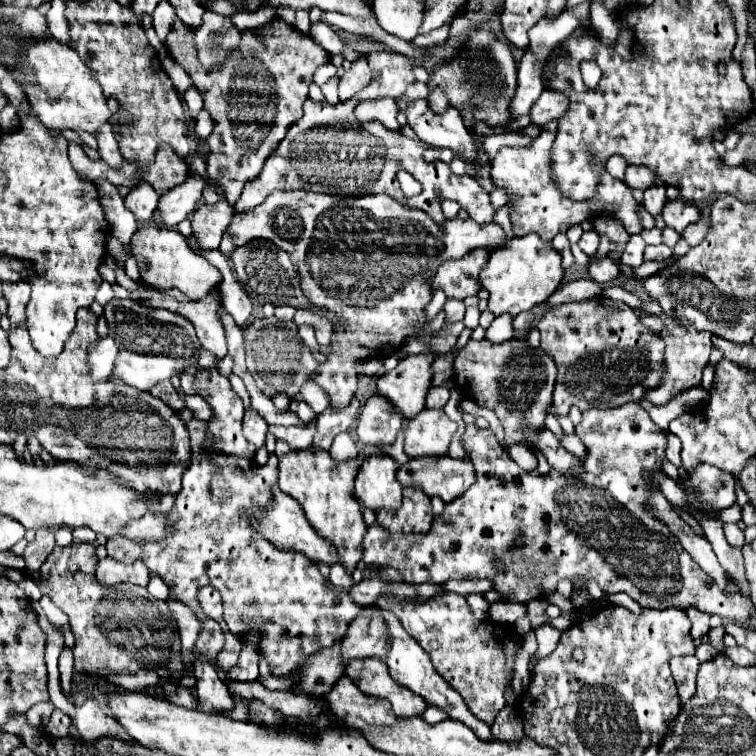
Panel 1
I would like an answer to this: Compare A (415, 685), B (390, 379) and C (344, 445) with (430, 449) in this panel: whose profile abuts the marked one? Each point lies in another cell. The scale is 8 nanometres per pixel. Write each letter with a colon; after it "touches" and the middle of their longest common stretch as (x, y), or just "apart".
A: apart
B: touches (416, 414)
C: apart

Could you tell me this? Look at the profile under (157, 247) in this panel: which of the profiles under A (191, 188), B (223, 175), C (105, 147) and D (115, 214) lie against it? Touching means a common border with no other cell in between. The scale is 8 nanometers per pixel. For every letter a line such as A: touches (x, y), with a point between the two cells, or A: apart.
A: touches (168, 227)
B: apart
C: apart
D: touches (130, 239)

